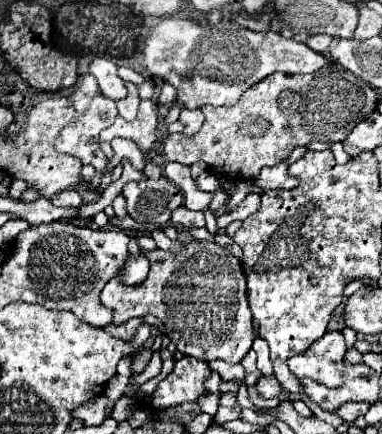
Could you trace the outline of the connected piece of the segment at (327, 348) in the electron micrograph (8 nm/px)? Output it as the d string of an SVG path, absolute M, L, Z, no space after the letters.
M329 330L305 354L297 354L289 358L287 364L297 378L309 376L325 386L341 386L345 352L347 346L343 334L337 330Z

